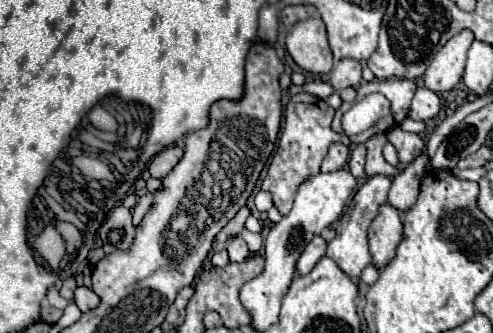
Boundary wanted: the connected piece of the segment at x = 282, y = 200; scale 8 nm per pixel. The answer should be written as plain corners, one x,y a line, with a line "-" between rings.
303,90
289,98
287,108
285,108
285,126
283,126
277,150
273,154
273,160
271,160
269,168
267,168
267,176
261,182
261,190
271,194
273,204
279,210
281,216
289,214
299,184
305,178
309,178
309,176
319,172
319,166
321,166
321,160
327,154
327,148
333,142
349,144
349,138
345,138
345,136
341,136
341,134
331,130
333,114
335,114
335,110
325,100
315,98
315,96
311,96
311,94
303,92

